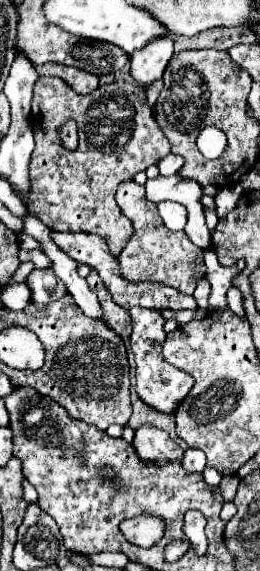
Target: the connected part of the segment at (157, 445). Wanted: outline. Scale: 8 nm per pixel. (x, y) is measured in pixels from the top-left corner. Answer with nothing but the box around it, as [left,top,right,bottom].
[133,425,183,465]

